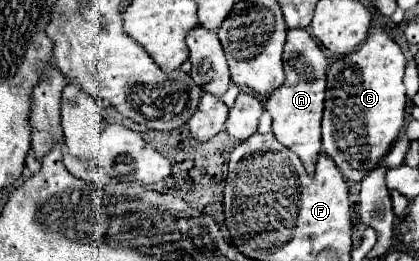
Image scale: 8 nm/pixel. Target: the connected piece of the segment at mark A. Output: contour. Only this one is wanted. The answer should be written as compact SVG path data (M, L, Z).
M288 30L286 46L284 46L284 72L286 82L278 92L270 94L266 100L266 110L272 114L272 132L276 140L290 148L304 164L306 172L314 176L318 154L322 152L322 110L324 110L324 92L326 92L326 70L328 60L322 48L306 30Z

